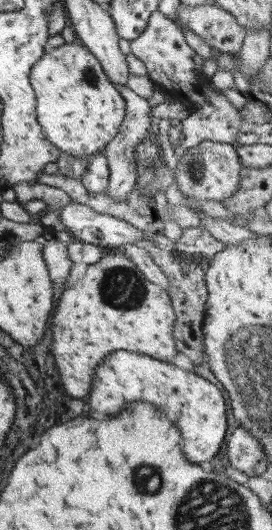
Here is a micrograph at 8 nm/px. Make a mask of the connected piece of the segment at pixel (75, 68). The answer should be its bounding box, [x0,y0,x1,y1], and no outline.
[30,40,126,158]

